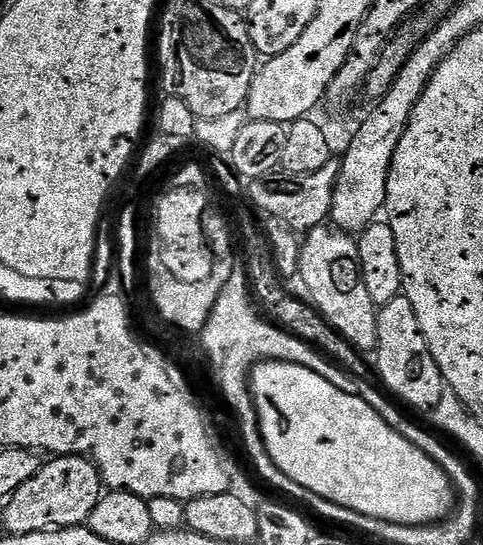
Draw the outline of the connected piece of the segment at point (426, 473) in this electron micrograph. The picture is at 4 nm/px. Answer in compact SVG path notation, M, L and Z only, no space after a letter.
M295 360L291 361L262 361L253 368L250 374L250 384L252 396L254 398L254 412L256 418L260 420L260 434L266 443L266 451L270 459L294 483L314 491L314 495L322 495L322 499L330 499L330 503L338 503L350 511L358 511L367 517L389 521L395 525L434 525L438 521L445 520L453 512L454 506L458 501L458 493L452 490L454 485L453 478L448 476L448 472L437 463L435 456L431 452L427 453L424 449L419 449L408 437L403 437L374 406L368 401L363 401L360 397L355 397L352 393L347 393L344 389L339 389L332 381L327 381L320 373L315 373L312 369L307 369L304 365L296 365Z

